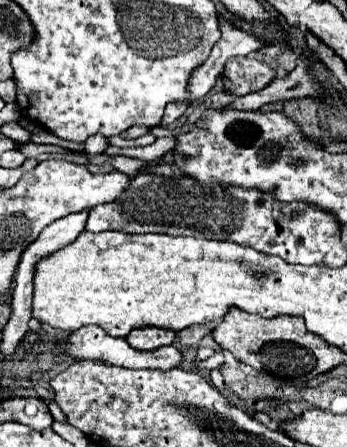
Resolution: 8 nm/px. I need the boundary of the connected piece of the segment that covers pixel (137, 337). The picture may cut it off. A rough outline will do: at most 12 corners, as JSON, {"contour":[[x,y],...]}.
{"contour":[[135,328],[127,343],[143,351],[171,345],[173,331]]}

